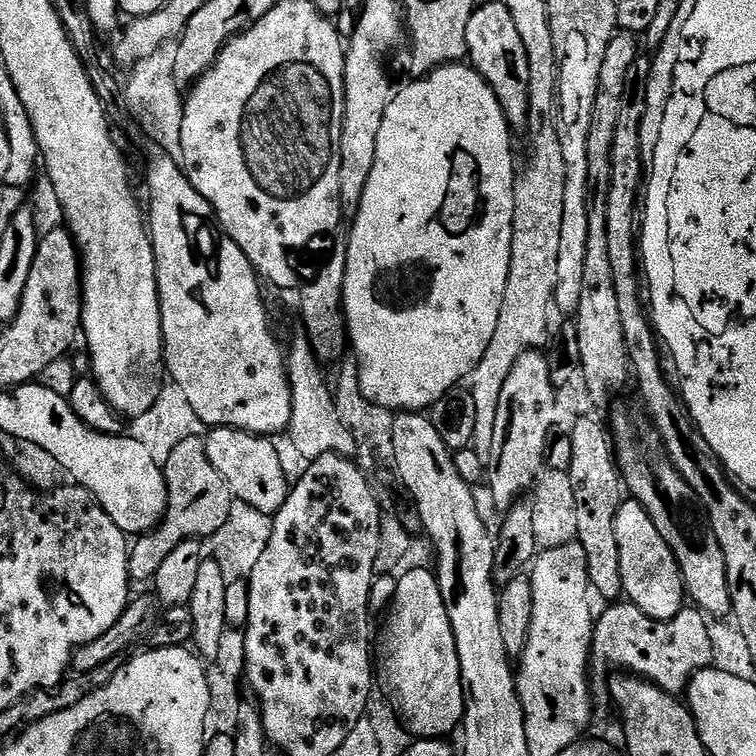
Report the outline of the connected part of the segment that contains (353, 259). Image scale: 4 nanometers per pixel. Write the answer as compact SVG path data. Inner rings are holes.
M464 62L454 64L445 64L443 68L436 68L433 72L426 76L413 79L413 84L408 84L400 93L393 95L388 101L388 109L384 111L382 118L382 128L377 136L377 153L374 154L373 169L370 172L369 181L365 184L364 193L359 202L359 208L351 221L351 231L348 234L348 257L346 258L346 272L344 282L343 297L343 315L344 323L347 327L347 343L350 350L356 357L354 363L356 365L356 373L360 375L360 390L362 394L379 408L386 408L396 414L405 412L420 412L426 410L431 398L436 397L438 390L446 387L446 382L451 382L457 377L461 377L461 373L466 371L466 366L478 366L479 360L485 354L487 347L490 346L494 330L498 330L498 314L502 314L502 298L506 298L506 277L507 277L507 259L508 259L508 224L512 224L512 178L518 174L518 164L512 161L514 151L508 147L508 132L506 130L506 122L508 119L504 117L502 106L498 102L498 98L494 94L494 90L490 90L490 86L483 78L479 76L475 68Z

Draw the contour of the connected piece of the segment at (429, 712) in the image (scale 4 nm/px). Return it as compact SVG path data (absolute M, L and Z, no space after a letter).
M412 568L396 581L396 593L387 613L388 621L380 632L380 645L374 648L374 680L378 692L388 699L398 719L413 737L426 740L448 738L461 727L464 718L464 688L460 684L460 663L454 642L454 630L442 602L442 590L435 571Z

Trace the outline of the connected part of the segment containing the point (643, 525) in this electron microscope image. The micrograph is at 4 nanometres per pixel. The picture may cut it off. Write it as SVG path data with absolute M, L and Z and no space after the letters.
M636 500L623 501L614 518L614 538L618 538L618 558L622 570L624 596L650 618L672 620L686 604L684 579L672 548L658 534L648 511Z

